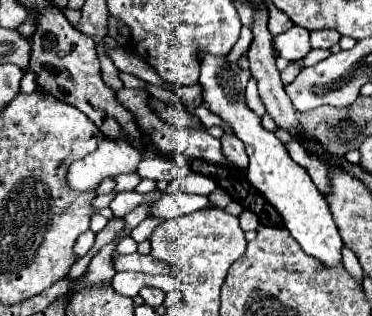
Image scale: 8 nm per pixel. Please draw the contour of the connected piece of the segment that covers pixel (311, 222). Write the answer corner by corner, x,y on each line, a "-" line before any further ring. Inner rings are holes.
201,53
199,69
203,103
211,113
221,117
233,129
235,137
239,137
245,143
245,151
249,155
249,183
277,209
277,213
283,217
285,227
289,229
293,239
303,247
305,253
317,257
325,265
339,265
343,241
325,197
317,191
307,171
289,157
285,145
275,137
275,133
267,131
261,125
261,119
245,103
245,87
251,77
249,69
241,69
237,63
229,63
227,55
211,53

